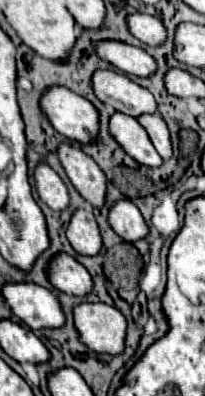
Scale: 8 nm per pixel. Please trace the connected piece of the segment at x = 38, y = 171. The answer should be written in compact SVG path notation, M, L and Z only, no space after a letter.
M40 162L34 168L34 180L36 180L36 190L42 202L46 202L52 210L64 210L70 202L68 190L60 176L44 162Z

